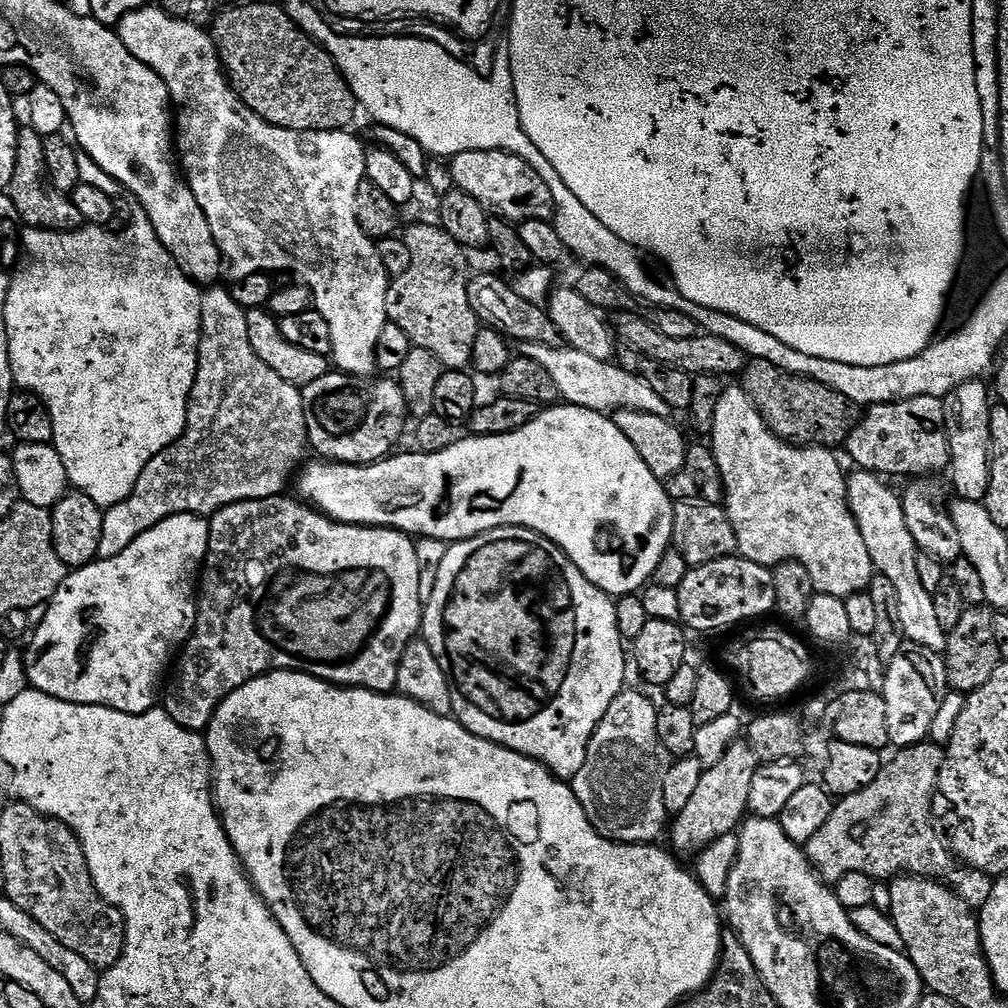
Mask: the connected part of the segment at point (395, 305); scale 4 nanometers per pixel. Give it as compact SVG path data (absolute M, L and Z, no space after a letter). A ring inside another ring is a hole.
M410 224L403 229L408 269L391 281L388 290L388 319L406 333L413 348L430 350L445 369L464 370L472 363L474 338L482 330L470 295L468 260L450 234L441 227Z

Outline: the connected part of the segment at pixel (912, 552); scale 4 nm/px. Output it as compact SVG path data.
M856 470L847 477L848 505L858 522L858 530L862 530L862 542L866 542L866 550L870 550L873 569L894 582L898 590L899 617L902 618L903 629L907 639L913 644L921 644L930 650L943 653L948 644L948 634L937 621L937 614L932 601L933 593L922 586L918 579L918 549L903 514L903 502L895 490L874 472Z

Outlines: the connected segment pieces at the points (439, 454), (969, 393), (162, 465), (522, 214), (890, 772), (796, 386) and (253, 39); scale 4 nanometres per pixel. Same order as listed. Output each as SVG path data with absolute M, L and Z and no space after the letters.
M560 402L555 406L548 406L537 411L536 417L526 426L522 426L510 434L502 434L501 436L474 436L469 434L465 440L460 440L446 450L438 450L437 452L411 451L404 452L401 456L396 456L397 454L389 455L374 464L316 462L320 464L312 464L308 469L305 467L299 473L299 476L301 475L301 493L299 492L299 495L311 501L325 516L331 516L333 520L339 523L394 528L396 531L413 538L428 537L434 540L455 542L468 540L471 536L477 536L495 528L529 528L558 545L572 559L574 566L578 566L580 573L591 584L598 586L613 598L639 593L653 579L655 568L662 560L664 552L670 548L672 542L672 505L674 501L668 497L668 492L664 489L663 483L652 473L650 466L646 466L642 454L638 454L638 450L634 450L630 438L626 438L626 434L622 434L622 430L618 430L615 419L609 418L605 413Z
M983 379L967 380L943 397L944 413L946 414L946 434L949 438L949 462L947 475L952 475L952 488L956 491L956 500L981 502L986 494L988 485L988 459L990 458L990 410L992 404L988 400L990 388L984 385Z
M209 287L202 298L198 370L192 392L188 395L188 421L184 433L148 463L127 498L104 512L104 533L102 542L98 542L99 559L109 560L122 554L134 538L171 516L192 512L195 516L208 518L218 509L243 500L281 495L287 489L284 487L292 471L294 476L301 467L304 451L309 451L301 389L286 382L286 378L278 378L278 374L274 374L274 370L270 370L270 366L254 354L254 346L250 346L250 334L246 330L248 312L234 302L227 287L220 287Z
M470 150L451 157L450 169L455 187L470 194L470 198L478 198L480 205L497 217L509 222L553 219L550 187L538 178L538 174L534 174L522 158L510 152Z
M932 743L911 744L909 748L899 749L895 753L897 756L881 767L878 778L874 778L870 786L849 796L841 796L833 803L826 826L822 826L806 845L808 863L825 881L835 882L854 872L864 872L877 882L891 881L903 872L925 878L948 878L944 876L955 870L957 857L945 837L943 840L932 825L932 799L937 799L940 771L944 765L944 748Z
M749 359L740 379L767 428L780 440L797 446L836 448L838 444L843 445L862 415L861 407L846 395L804 375L790 375L764 359Z
M279 3L276 4L248 4L245 8L232 8L229 12L221 11L215 17L214 23L210 28L210 35L213 44L216 45L216 51L220 53L220 63L227 75L228 82L232 89L240 96L240 101L247 108L254 110L268 124L273 124L286 130L295 132L339 132L349 127L348 123L355 118L358 113L356 95L350 90L350 86L344 81L344 76L340 73L340 68L332 61L332 55L327 52L320 44L317 44L312 37L302 31L302 29L288 17L287 12Z

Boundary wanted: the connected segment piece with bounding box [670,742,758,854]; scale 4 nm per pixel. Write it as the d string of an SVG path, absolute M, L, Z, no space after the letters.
M746 742L729 744L720 761L713 768L705 768L702 782L698 782L688 805L680 812L675 813L670 824L670 836L672 832L673 844L671 847L677 853L692 852L691 854L696 854L710 842L725 836L727 832L736 832L750 812L748 806L750 785L754 783L757 767L756 752L750 745Z

